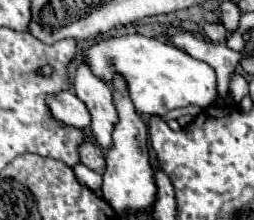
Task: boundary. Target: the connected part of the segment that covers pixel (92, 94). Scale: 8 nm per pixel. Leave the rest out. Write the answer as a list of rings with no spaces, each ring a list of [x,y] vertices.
[[[80,64],[76,70],[74,90],[76,90],[76,96],[86,104],[92,116],[90,130],[92,130],[94,142],[104,150],[110,150],[112,132],[114,132],[114,126],[118,124],[118,112],[112,100],[112,90],[102,80],[96,80],[96,76],[92,76],[92,72],[84,68],[84,64]]]

